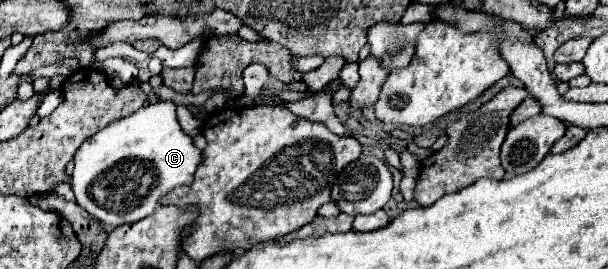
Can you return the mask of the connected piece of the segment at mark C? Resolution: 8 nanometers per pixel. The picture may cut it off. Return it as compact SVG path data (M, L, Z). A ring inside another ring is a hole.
M159 100L155 104L145 104L137 112L121 120L113 120L113 124L97 130L93 136L89 136L89 140L81 144L81 148L77 148L73 162L75 168L71 176L71 188L75 192L77 204L95 216L107 230L113 230L121 224L131 224L153 214L161 206L161 198L173 188L189 186L197 166L203 162L203 152L195 148L193 138L181 130L175 104L171 100ZM125 160L137 162L137 174L131 180L139 180L141 186L123 202L115 202L111 200L113 188L119 188L125 182L101 182L109 180L101 174Z

